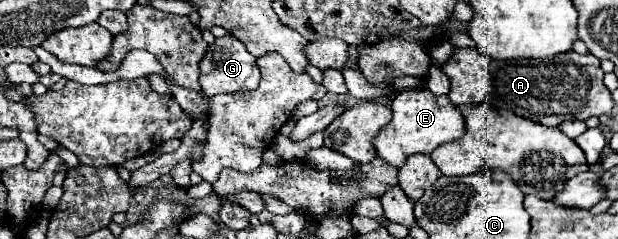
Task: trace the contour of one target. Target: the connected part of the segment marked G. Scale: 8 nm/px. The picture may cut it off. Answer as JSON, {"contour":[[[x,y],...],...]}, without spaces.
{"contour":[[[229,33],[221,39],[215,39],[215,43],[209,45],[207,55],[199,63],[199,69],[201,69],[201,87],[207,97],[217,93],[237,93],[237,91],[255,89],[261,79],[257,59],[245,49],[245,45],[237,37]]]}

